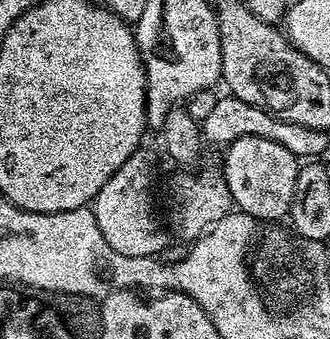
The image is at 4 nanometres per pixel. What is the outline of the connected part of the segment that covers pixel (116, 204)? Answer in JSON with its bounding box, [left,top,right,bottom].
[90,148,170,256]

